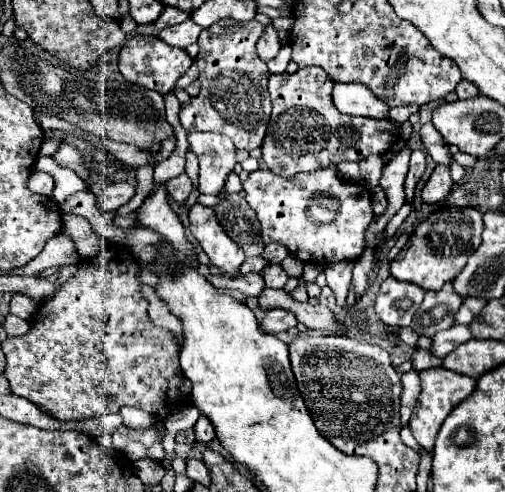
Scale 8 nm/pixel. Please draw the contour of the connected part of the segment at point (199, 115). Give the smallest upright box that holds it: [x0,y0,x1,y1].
[179,20,271,150]

